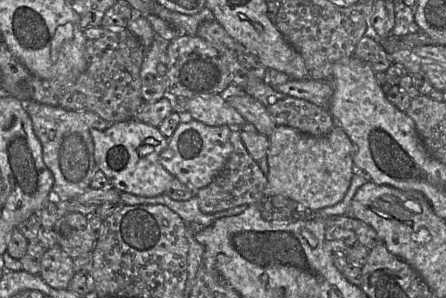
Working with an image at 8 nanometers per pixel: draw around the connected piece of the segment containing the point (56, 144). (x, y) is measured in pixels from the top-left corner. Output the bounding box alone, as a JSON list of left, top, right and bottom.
[23,100,110,204]

